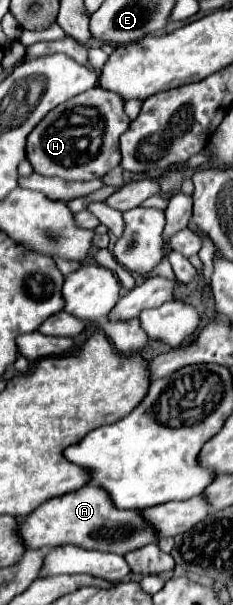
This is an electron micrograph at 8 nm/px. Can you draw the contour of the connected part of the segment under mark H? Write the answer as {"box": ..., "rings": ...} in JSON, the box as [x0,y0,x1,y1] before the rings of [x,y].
{"box":[26,87,130,181],"rings":[[[94,87],[52,109],[28,135],[26,157],[34,173],[62,177],[66,181],[90,181],[104,177],[120,163],[118,139],[130,125],[122,107],[124,101],[116,93]]]}

